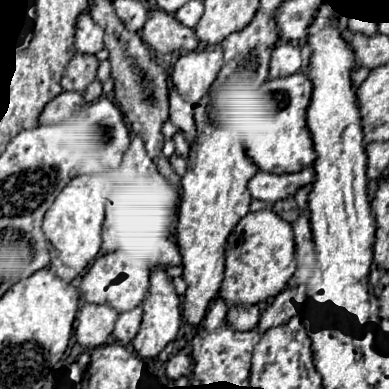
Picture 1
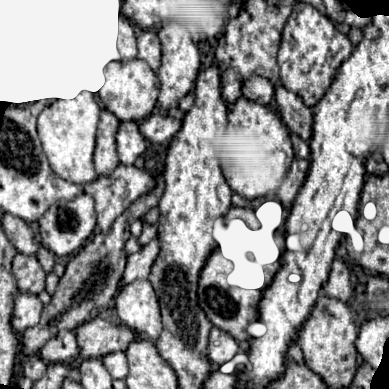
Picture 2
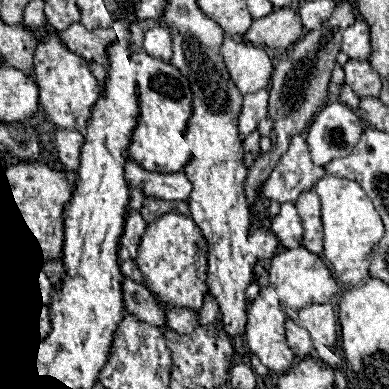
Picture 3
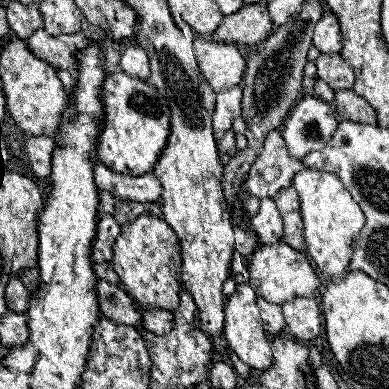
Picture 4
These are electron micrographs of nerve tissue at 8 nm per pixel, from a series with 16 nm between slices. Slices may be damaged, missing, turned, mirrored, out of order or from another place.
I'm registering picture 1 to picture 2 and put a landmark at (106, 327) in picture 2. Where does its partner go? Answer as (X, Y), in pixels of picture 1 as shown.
(169, 46)

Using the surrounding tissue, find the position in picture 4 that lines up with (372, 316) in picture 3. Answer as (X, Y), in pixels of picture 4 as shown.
(356, 307)

